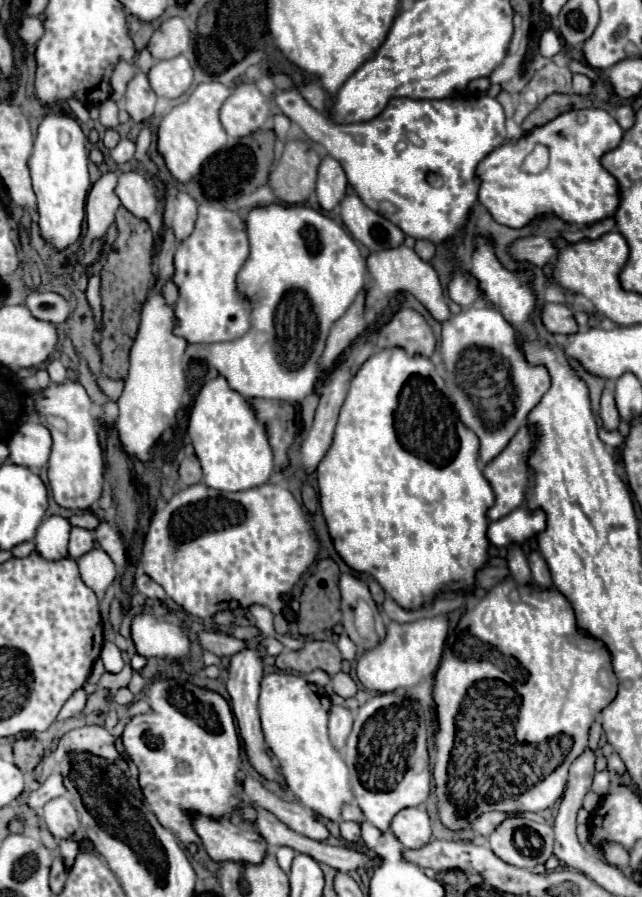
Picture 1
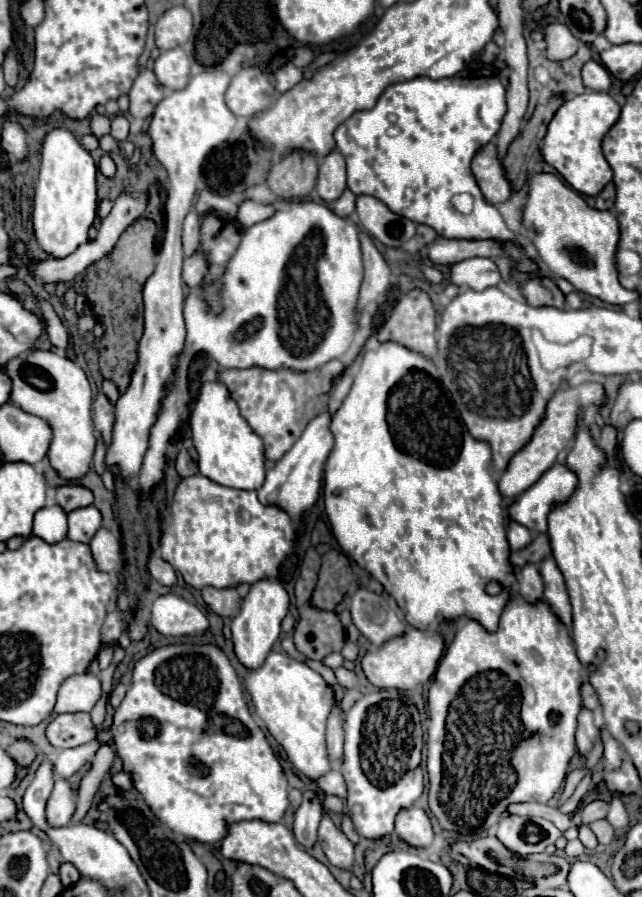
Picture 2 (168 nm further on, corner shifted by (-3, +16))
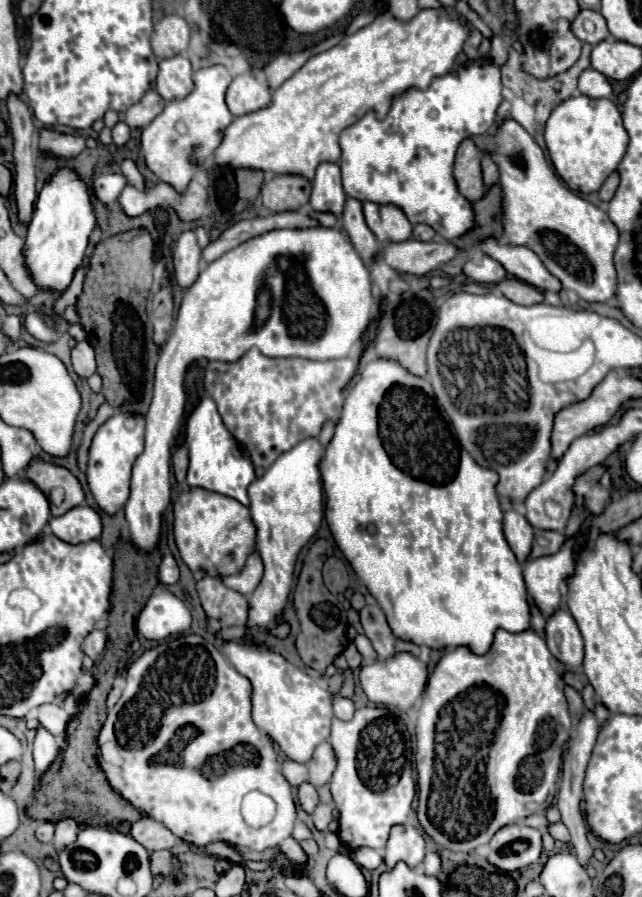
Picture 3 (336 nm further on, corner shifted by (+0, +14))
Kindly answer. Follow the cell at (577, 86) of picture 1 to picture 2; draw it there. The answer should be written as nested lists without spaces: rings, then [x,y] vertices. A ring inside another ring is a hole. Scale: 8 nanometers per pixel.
[[[589,60],[583,66],[583,84],[589,90],[601,90],[607,92],[611,88],[611,76],[607,72],[607,68],[603,68],[603,64]]]

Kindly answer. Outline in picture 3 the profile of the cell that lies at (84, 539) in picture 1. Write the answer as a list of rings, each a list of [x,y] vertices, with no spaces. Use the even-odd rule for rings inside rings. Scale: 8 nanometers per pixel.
[[[78,506],[68,510],[64,516],[52,518],[50,528],[56,538],[68,544],[80,544],[80,542],[98,540],[102,532],[102,522],[94,508]]]

